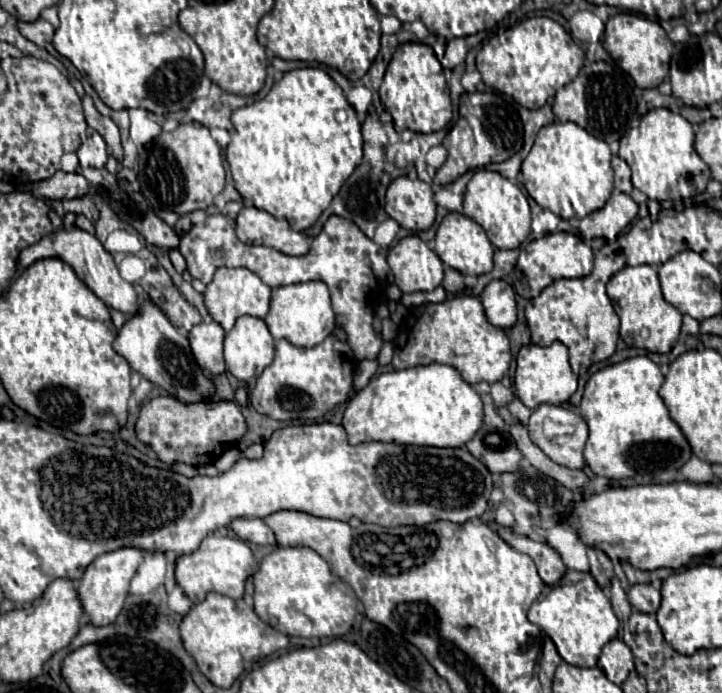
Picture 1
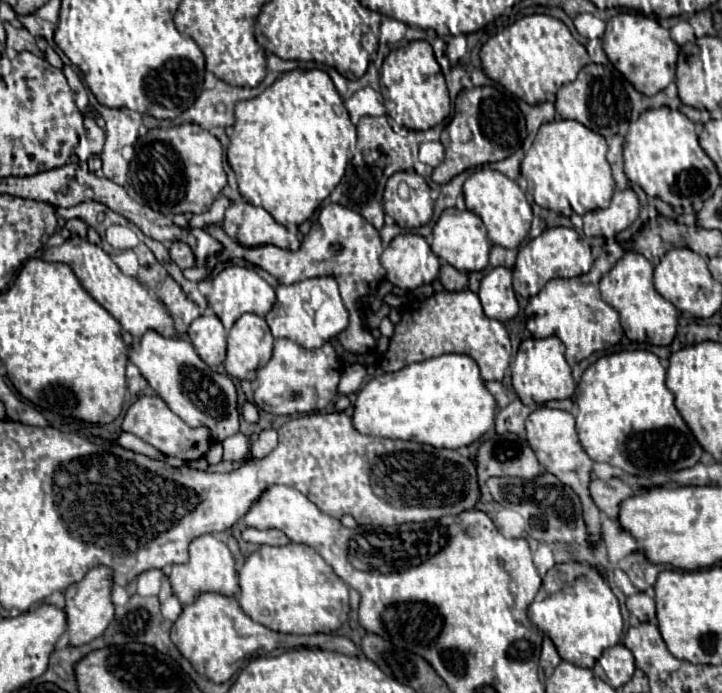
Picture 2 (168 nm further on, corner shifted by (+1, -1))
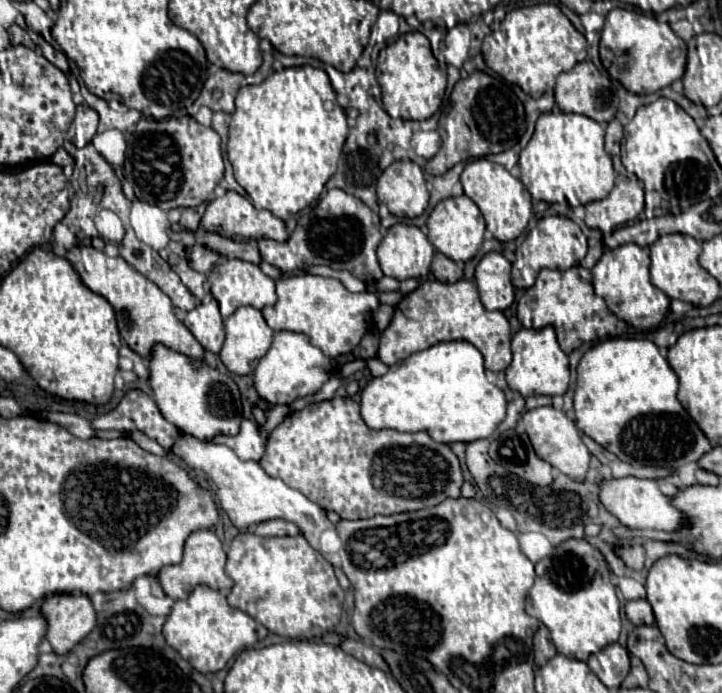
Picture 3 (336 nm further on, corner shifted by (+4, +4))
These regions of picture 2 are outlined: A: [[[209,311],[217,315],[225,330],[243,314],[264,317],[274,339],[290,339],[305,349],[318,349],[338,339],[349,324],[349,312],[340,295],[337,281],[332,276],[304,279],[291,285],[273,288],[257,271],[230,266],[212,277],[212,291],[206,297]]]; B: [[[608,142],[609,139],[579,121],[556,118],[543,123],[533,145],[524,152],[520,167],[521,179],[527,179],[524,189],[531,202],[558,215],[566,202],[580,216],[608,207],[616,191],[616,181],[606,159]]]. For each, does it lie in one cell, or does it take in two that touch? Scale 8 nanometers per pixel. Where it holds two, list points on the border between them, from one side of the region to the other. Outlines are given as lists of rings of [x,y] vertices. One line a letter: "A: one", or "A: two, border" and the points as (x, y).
A: two, border (276, 288), (275, 301), (264, 316)
B: one

